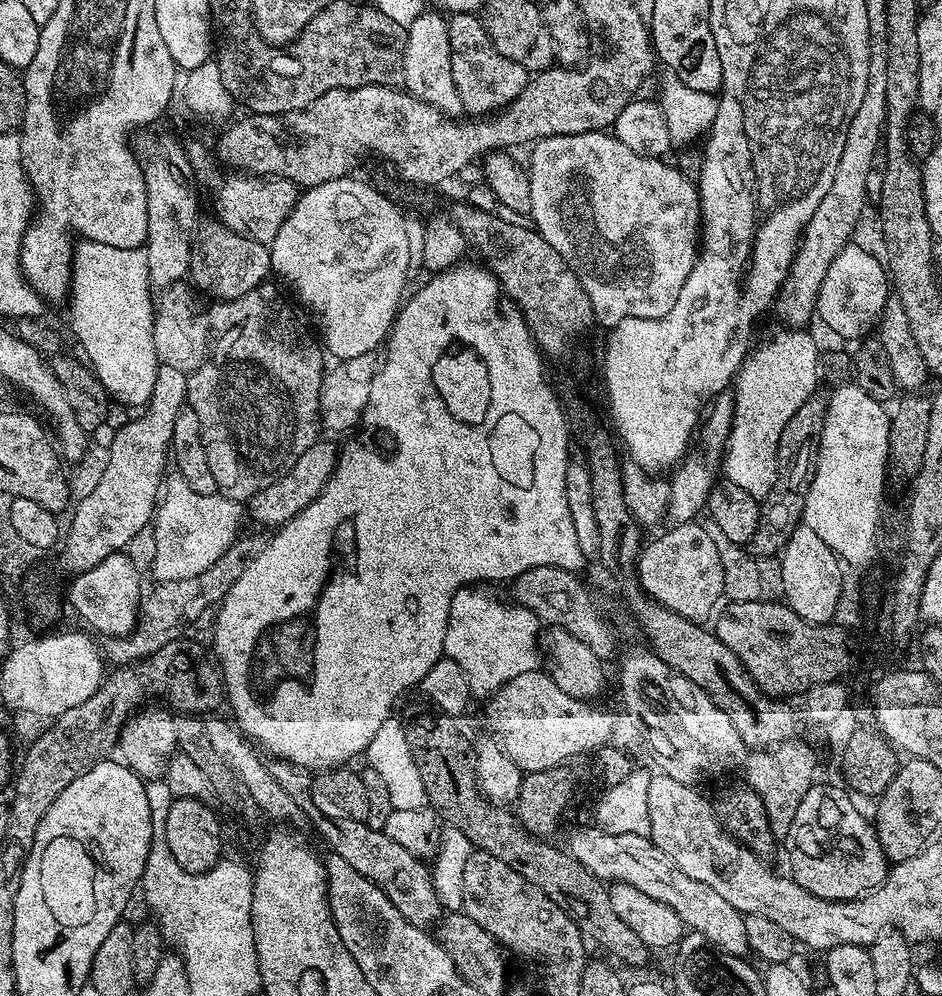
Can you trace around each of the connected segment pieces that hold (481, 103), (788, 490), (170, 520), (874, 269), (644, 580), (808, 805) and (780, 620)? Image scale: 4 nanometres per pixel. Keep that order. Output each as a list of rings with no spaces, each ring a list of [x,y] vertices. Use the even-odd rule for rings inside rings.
[[[471,12],[455,13],[448,20],[448,37],[454,86],[458,86],[458,98],[462,98],[465,113],[483,118],[499,112],[522,94],[522,90],[528,85],[530,74],[518,62],[510,62],[506,54],[498,54],[479,15]]]
[[[827,391],[813,392],[809,400],[798,406],[798,414],[794,414],[794,418],[786,422],[786,430],[782,430],[782,438],[776,451],[776,481],[770,494],[763,497],[758,530],[754,530],[750,541],[750,551],[754,555],[775,557],[783,553],[790,542],[790,534],[794,534],[794,530],[804,519],[806,494],[810,490],[810,482],[814,482],[818,441],[828,413],[828,397]]]
[[[178,474],[169,475],[163,481],[162,488],[163,492],[159,497],[154,515],[156,529],[152,532],[152,540],[156,543],[156,553],[152,556],[152,572],[160,582],[194,578],[196,575],[202,574],[207,567],[213,566],[223,552],[241,535],[240,519],[243,516],[245,518],[245,509],[237,501],[229,500],[223,494],[207,496],[190,490],[190,486],[186,486],[186,482]]]
[[[856,243],[845,244],[834,258],[830,270],[826,270],[820,297],[816,299],[816,310],[818,320],[830,331],[837,332],[840,336],[860,338],[867,333],[864,331],[871,324],[873,327],[879,321],[880,314],[884,311],[884,303],[890,295],[890,276],[886,271],[886,264]]]
[[[700,522],[677,524],[669,529],[657,540],[643,545],[638,561],[639,583],[652,599],[682,614],[687,620],[707,621],[707,616],[717,611],[716,603],[725,595],[718,547]]]
[[[813,783],[806,798],[802,798],[802,806],[798,806],[798,814],[794,814],[794,822],[786,837],[788,860],[792,863],[790,875],[798,886],[802,886],[818,898],[856,900],[865,892],[879,888],[884,883],[884,877],[888,875],[890,865],[884,858],[884,851],[876,837],[873,821],[869,817],[867,820],[856,809],[857,801],[843,787],[840,789],[832,784],[820,783]]]
[[[746,601],[729,603],[714,631],[729,650],[735,654],[744,668],[760,685],[760,691],[780,698],[792,688],[792,672],[800,672],[808,664],[808,656],[815,657],[822,636],[807,620],[780,602]],[[784,627],[785,636],[780,633]]]

